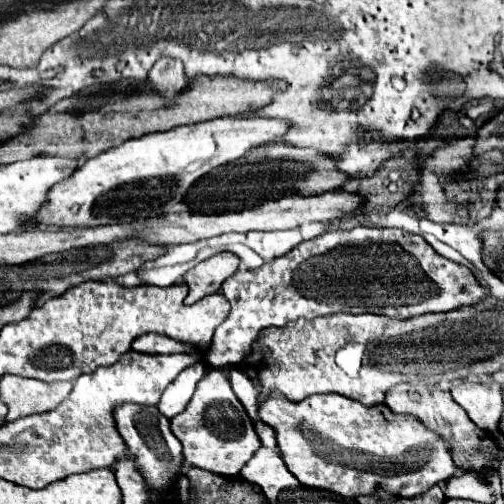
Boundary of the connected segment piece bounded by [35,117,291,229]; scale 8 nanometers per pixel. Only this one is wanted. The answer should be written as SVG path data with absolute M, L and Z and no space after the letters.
M219 117L129 139L89 159L71 177L57 183L49 191L49 201L39 209L35 225L53 225L59 229L99 227L169 215L173 205L183 201L199 177L243 157L251 147L279 141L289 127L291 123L285 119Z

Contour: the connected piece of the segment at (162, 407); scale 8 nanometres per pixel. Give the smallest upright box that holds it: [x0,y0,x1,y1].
[157,363,201,419]

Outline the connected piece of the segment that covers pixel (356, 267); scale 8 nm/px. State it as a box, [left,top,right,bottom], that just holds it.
[205,225,489,367]

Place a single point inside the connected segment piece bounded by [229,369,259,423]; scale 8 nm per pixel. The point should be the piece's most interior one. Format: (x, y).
(245, 390)

